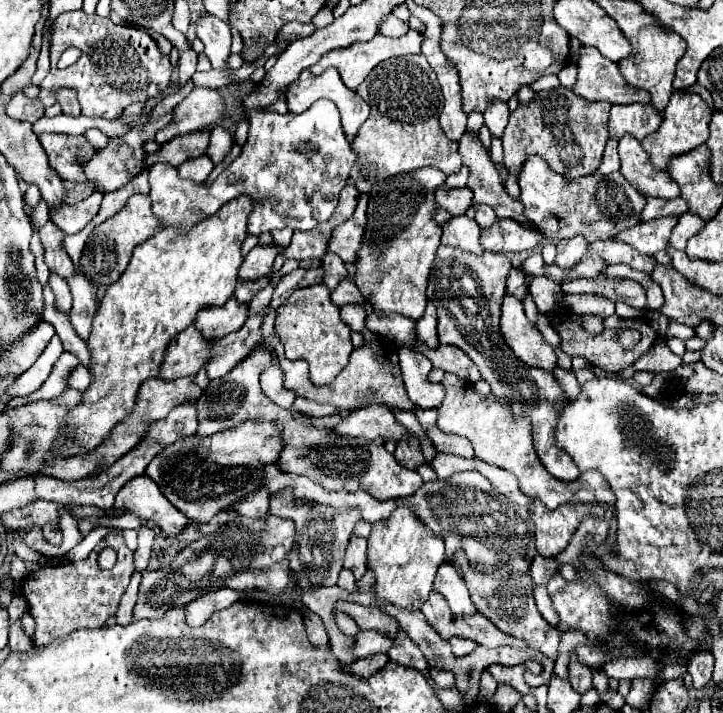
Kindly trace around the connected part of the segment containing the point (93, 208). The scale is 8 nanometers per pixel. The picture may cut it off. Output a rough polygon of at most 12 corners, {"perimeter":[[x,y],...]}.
{"perimeter":[[103,195],[53,211],[63,233],[81,231],[99,211]]}

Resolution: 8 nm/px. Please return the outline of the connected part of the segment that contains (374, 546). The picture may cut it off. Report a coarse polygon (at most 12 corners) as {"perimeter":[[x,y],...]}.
{"perimeter":[[413,507],[373,523],[367,565],[385,603],[419,609],[445,543]]}

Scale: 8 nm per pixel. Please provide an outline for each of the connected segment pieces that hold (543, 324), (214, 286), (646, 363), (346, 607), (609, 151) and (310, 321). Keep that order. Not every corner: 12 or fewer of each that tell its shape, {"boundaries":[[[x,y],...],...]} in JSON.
{"boundaries":[[[545,319],[537,321],[539,331],[553,347],[561,347],[561,337]],[[253,199],[161,227],[109,285],[67,415],[101,445],[169,341],[233,295]],[[655,343],[619,377],[631,379],[635,371],[671,371],[681,365],[665,343]],[[337,601],[335,611],[353,617],[361,629],[397,635],[399,623],[377,607]],[[607,141],[599,173],[609,175],[619,169],[617,141]],[[323,283],[277,309],[287,359],[331,383],[353,351]]]}

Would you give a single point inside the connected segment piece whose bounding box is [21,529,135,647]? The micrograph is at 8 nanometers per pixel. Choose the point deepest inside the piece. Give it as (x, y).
(71, 596)

